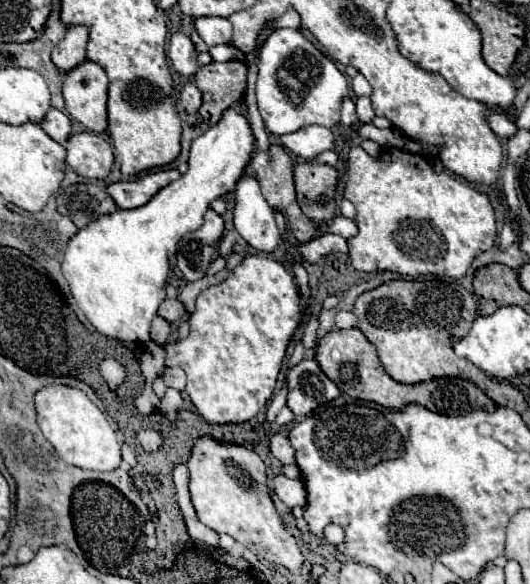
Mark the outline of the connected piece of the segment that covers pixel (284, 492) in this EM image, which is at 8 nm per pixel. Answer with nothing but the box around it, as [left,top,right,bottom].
[273,474,305,506]

